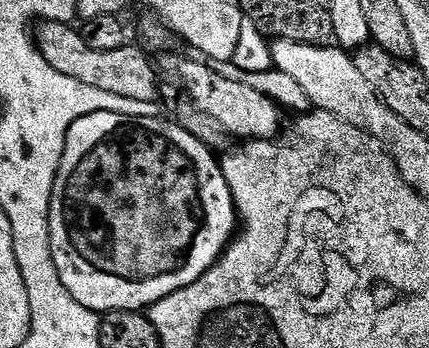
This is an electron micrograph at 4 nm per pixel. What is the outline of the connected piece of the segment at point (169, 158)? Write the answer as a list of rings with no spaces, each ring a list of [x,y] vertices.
[[[96,112],[79,118],[71,126],[65,143],[65,153],[59,166],[57,181],[53,187],[53,201],[49,207],[49,237],[51,238],[51,254],[55,262],[55,270],[59,270],[59,278],[63,286],[67,286],[67,294],[75,298],[92,312],[139,312],[147,310],[155,302],[191,286],[211,266],[221,258],[221,253],[229,247],[239,228],[237,208],[233,204],[233,191],[227,186],[227,178],[223,178],[220,159],[215,155],[208,143],[177,124],[165,120],[161,116],[128,116],[127,114],[111,114]]]

